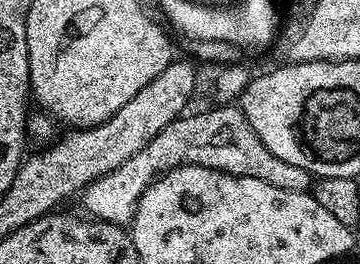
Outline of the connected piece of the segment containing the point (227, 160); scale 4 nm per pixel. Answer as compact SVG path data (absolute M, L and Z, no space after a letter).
M231 102L219 107L223 108L211 108L208 112L197 113L196 116L184 114L179 119L169 122L169 126L165 126L165 130L161 130L161 134L157 134L157 138L153 138L153 142L149 142L145 150L133 154L129 162L117 166L117 170L97 178L89 187L83 189L82 211L88 217L110 224L130 225L141 194L145 194L145 190L157 176L180 168L183 164L216 168L218 172L245 178L261 178L261 182L269 182L269 186L277 186L281 190L306 192L312 187L311 173L301 170L301 166L281 162L281 158L271 153L265 147L265 142L261 142L261 138L253 134L242 107Z

